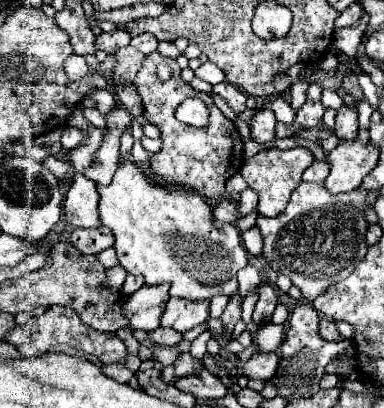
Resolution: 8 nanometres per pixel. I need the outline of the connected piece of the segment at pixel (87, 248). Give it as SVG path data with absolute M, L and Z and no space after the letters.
M106 226L98 228L76 228L70 234L70 242L82 252L82 254L98 254L100 250L106 250L114 244L114 236L110 236L110 230Z

